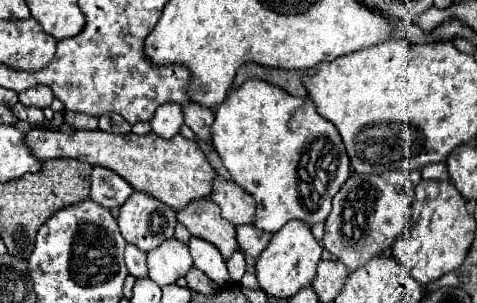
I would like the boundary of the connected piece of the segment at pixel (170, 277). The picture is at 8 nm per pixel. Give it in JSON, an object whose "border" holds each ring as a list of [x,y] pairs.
{"border":[[[174,237],[168,239],[168,241],[164,241],[160,247],[148,251],[148,277],[152,281],[156,281],[160,287],[174,283],[178,277],[184,277],[190,271],[190,267],[192,267],[192,257],[190,257],[188,245],[180,243]]]}

